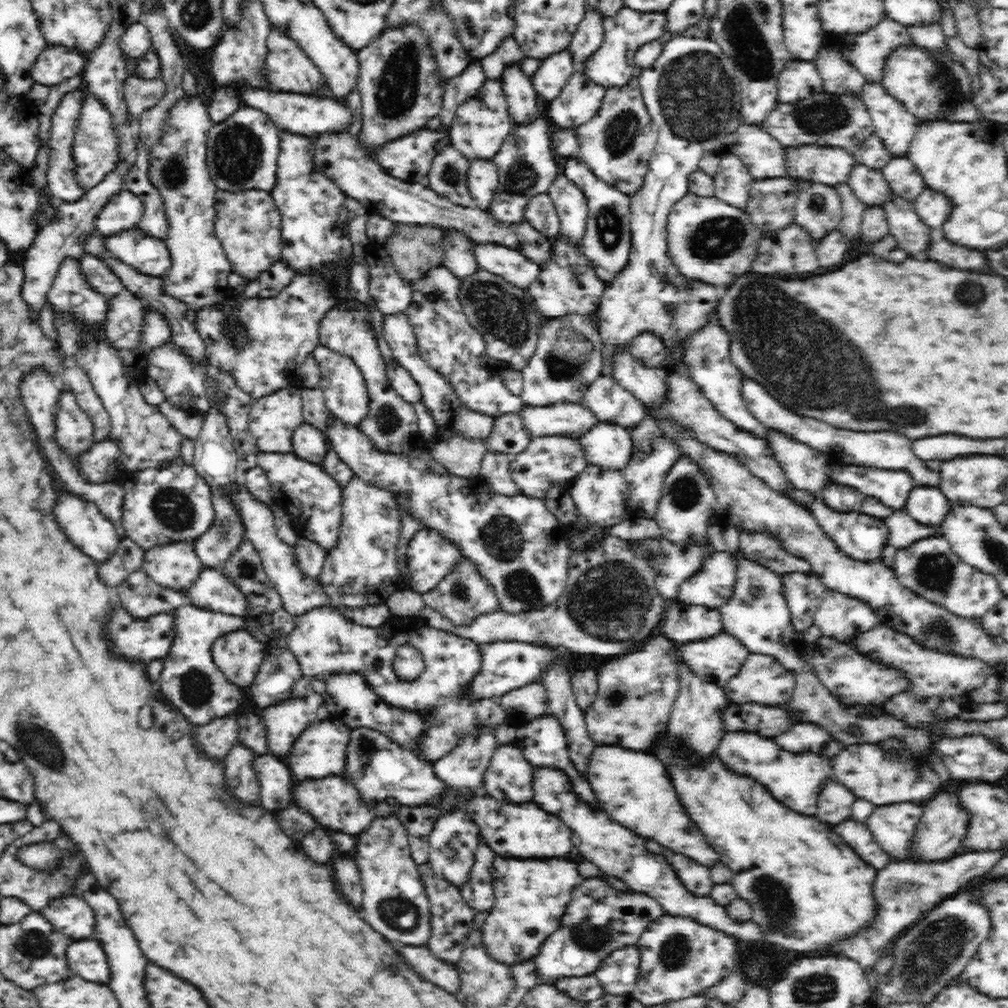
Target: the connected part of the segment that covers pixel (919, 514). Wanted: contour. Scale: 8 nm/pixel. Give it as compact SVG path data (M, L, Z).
M914 486L906 500L906 512L922 524L941 524L950 501L938 487Z

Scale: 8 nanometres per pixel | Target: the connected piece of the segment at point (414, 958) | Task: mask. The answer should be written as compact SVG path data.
M404 946L400 952L406 956L406 962L410 962L422 978L446 988L448 992L454 992L454 994L460 992L462 981L456 964L434 956L428 946L418 948Z

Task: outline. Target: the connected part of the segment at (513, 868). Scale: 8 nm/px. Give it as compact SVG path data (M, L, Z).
M498 857L493 864L495 902L482 927L483 942L493 957L501 960L502 963L514 963L514 960L520 958L535 957L542 942L559 928L560 918L566 911L566 905L570 901L574 887L582 880L584 878L578 871L578 864L566 858L507 859Z

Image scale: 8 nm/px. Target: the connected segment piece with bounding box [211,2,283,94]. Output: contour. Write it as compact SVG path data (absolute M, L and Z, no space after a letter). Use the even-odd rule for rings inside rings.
M256 2L244 10L242 24L233 29L225 29L219 42L212 51L212 68L215 80L220 86L229 84L239 85L242 88L264 90L271 94L282 94L280 89L274 87L267 73L267 38L270 32L271 23L266 17L263 6Z

